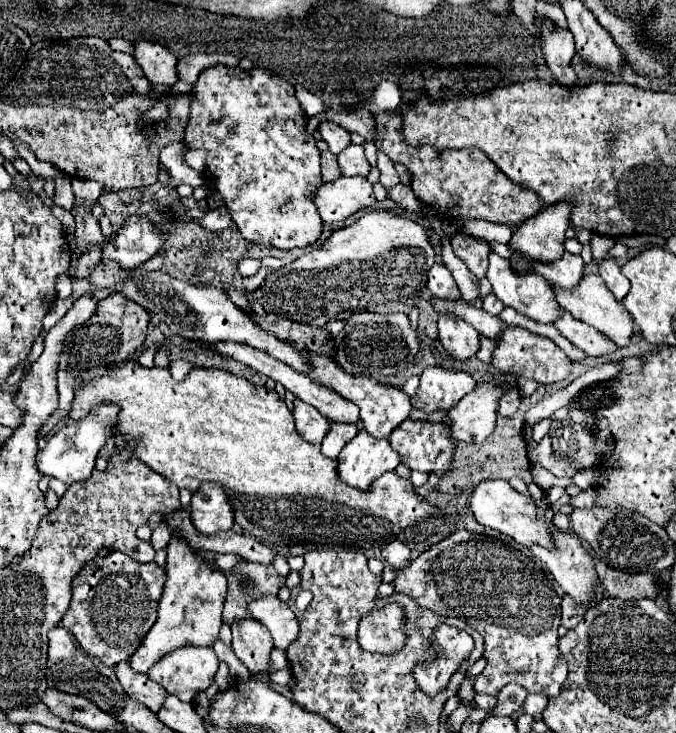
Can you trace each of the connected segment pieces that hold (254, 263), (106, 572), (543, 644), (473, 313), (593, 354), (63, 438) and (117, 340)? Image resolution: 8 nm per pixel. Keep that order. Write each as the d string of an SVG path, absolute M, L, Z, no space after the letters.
M243 258L238 263L238 272L243 277L247 277L247 273L255 275L261 266L262 263L258 259Z
M113 551L109 557L95 557L83 565L71 583L71 605L61 619L81 649L99 657L107 667L129 661L157 619L157 603L165 583L165 569L155 561L139 563L125 553Z
M465 529L455 531L445 537L429 551L421 553L405 569L399 569L393 581L397 593L405 593L417 601L419 607L431 609L443 617L457 617L467 621L475 631L481 633L485 641L483 657L487 659L485 669L473 683L477 693L499 695L501 687L507 683L517 683L529 693L541 693L553 697L561 691L567 679L567 661L557 647L557 627L561 623L561 599L553 589L553 575L547 567L531 557L527 551L517 549L509 539L489 537L471 533Z
M431 299L431 305L435 309L437 315L455 315L463 321L467 321L469 325L473 325L483 337L497 341L503 333L503 329L507 329L509 325L503 323L499 317L487 315L483 309L477 309L473 305L467 305L465 301L443 301L443 299Z
M567 311L553 325L561 331L563 337L567 337L575 347L579 347L585 353L585 357L589 357L589 359L613 355L617 351L617 345L611 339L607 339L603 333L599 333L591 325L585 325L583 321L577 321Z
M103 405L91 411L91 415L87 415L85 419L81 419L79 423L73 425L63 425L45 445L45 449L41 449L35 457L39 473L41 475L49 475L55 477L59 481L63 481L65 485L73 485L77 481L87 481L91 477L91 471L95 467L95 459L99 449L105 445L107 437L113 435L113 425L117 419L119 407L115 405Z
M115 293L99 301L93 317L87 323L75 327L75 331L71 331L71 335L67 337L67 343L59 361L59 373L57 373L59 407L49 417L51 425L57 425L67 417L71 409L73 389L79 383L85 383L87 379L95 379L95 375L103 375L109 363L137 357L137 351L141 349L141 343L147 335L147 325L149 325L147 311L143 311L143 307L139 307L137 303L131 303L131 299L123 299L123 295Z

